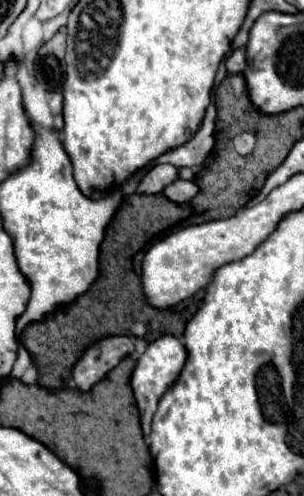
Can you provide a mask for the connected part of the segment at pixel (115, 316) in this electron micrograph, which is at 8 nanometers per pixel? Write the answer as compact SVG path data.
M133 194L131 198L127 198L127 202L117 210L115 218L111 220L109 228L107 228L107 234L105 234L105 240L101 244L101 258L99 258L99 278L97 282L91 286L91 290L87 294L81 294L71 306L61 306L53 316L49 316L45 322L37 322L37 324L31 324L25 328L21 340L25 344L25 348L31 352L33 356L33 362L39 370L39 384L43 388L49 388L49 390L57 390L57 388L63 388L67 386L65 382L71 380L71 372L73 372L73 366L75 362L83 356L83 352L93 346L93 342L99 342L107 336L133 336L133 326L135 324L143 324L145 330L149 330L149 340L157 338L163 334L163 328L167 334L175 334L181 338L181 318L179 314L173 316L171 312L167 310L159 310L155 306L151 306L143 294L143 284L141 284L141 278L135 274L133 270L133 256L149 242L153 240L155 236L159 236L161 232L165 232L167 228L171 228L173 224L177 226L179 222L183 222L185 218L189 218L193 214L191 206L189 204L173 204L165 194L155 194L155 196L149 196L149 194Z

